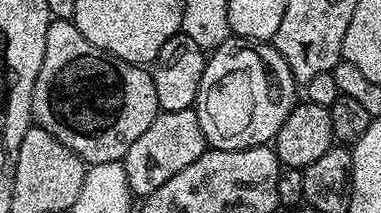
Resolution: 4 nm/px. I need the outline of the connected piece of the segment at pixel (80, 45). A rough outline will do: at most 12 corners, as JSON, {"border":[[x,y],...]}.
{"border":[[66,18],[46,28],[32,117],[88,166],[161,113],[145,67]]}

